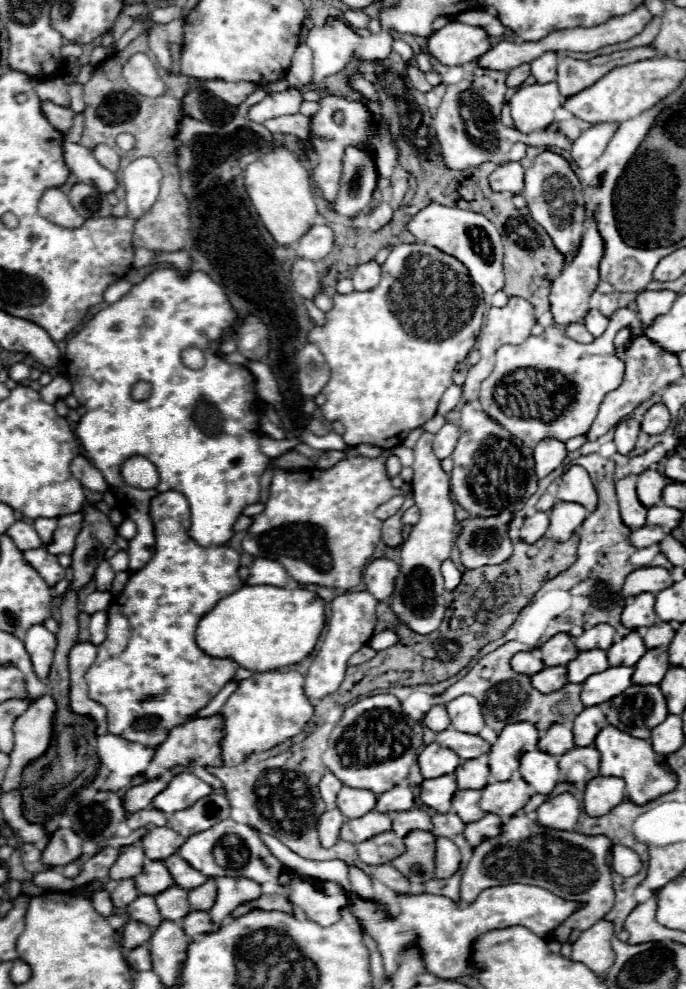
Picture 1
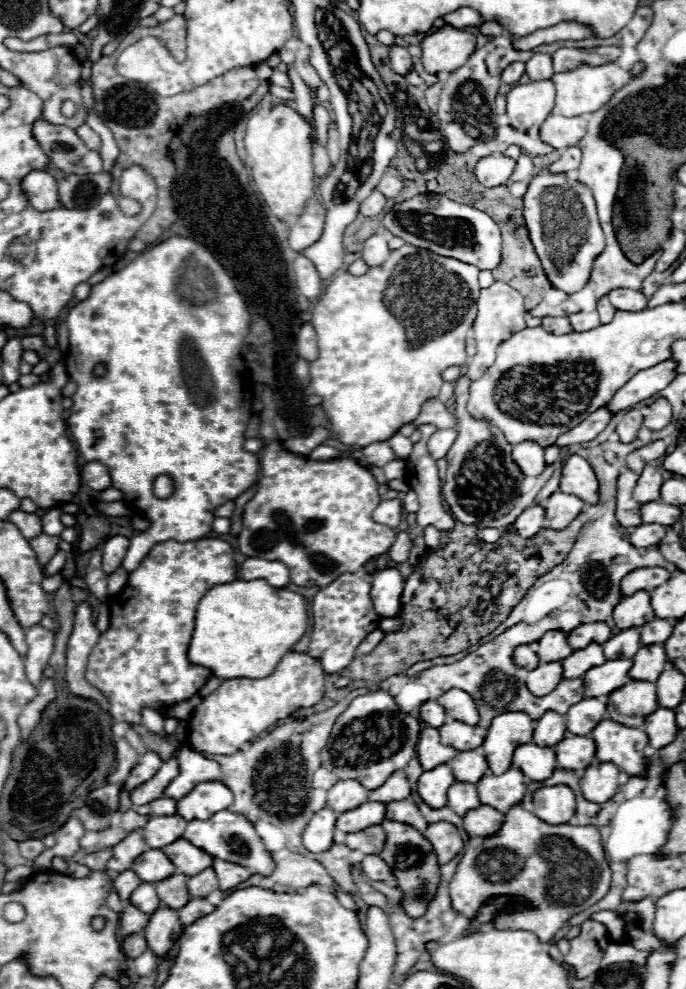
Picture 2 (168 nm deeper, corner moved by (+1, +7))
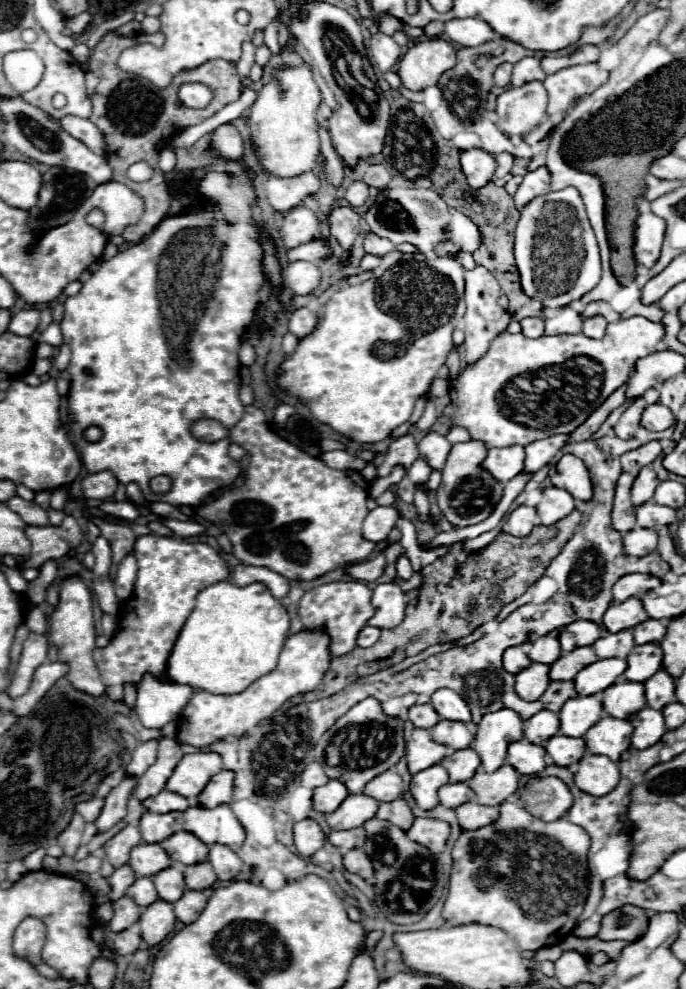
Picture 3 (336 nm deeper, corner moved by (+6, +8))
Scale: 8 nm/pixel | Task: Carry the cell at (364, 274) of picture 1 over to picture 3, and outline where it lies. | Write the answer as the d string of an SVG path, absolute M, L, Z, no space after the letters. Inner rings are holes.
M368 232L368 234L364 236L364 250L366 250L368 254L384 256L384 254L392 252L394 248L396 248L396 246L394 246L390 240L380 238L380 236L374 236L374 232Z

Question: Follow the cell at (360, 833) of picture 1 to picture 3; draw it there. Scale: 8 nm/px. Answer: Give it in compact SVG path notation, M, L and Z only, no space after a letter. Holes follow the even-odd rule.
M350 794L332 814L326 816L326 822L332 830L358 828L366 820L374 818L376 810L378 810L378 802L374 798L364 794Z

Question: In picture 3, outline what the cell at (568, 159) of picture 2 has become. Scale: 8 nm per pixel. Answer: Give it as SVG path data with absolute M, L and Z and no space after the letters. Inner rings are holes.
M538 168L534 172L528 172L524 176L522 186L518 188L518 192L514 194L514 204L518 210L522 210L528 202L532 202L536 196L546 194L548 192L548 184L550 184L550 176L546 176L546 168Z

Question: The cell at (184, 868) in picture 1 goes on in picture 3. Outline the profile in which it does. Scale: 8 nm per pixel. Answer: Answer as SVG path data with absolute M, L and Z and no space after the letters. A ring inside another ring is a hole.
M176 832L174 836L162 840L160 846L170 852L172 860L178 860L182 864L198 864L208 856L208 846L192 832Z

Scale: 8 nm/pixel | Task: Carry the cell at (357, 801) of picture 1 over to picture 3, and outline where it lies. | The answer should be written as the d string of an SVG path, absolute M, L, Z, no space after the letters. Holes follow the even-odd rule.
M328 780L328 784L314 788L312 808L322 814L330 814L330 812L334 812L334 808L338 808L338 804L346 796L348 796L348 790L340 780Z

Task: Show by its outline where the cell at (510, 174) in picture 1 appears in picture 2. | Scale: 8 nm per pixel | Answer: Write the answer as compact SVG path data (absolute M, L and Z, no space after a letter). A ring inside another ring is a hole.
M493 153L477 163L475 175L485 187L497 187L497 185L507 185L515 167L517 167L515 159L503 153Z

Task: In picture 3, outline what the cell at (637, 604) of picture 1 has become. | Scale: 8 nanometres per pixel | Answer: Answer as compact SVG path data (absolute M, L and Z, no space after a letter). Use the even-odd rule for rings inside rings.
M630 598L620 604L610 604L610 608L604 614L604 628L608 632L620 632L626 628L634 628L644 620L648 620L648 616L644 612L642 602L638 598Z

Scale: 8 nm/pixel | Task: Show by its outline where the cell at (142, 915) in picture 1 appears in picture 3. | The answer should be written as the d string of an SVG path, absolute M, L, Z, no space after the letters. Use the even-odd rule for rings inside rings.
M138 876L136 880L134 880L134 884L126 890L126 896L130 896L138 906L142 906L142 908L146 908L146 906L150 906L154 900L158 900L158 892L156 892L156 888L154 888L154 882L152 882L152 878L148 878L148 876Z

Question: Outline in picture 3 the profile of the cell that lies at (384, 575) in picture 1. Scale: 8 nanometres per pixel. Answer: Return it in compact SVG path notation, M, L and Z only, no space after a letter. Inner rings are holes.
M396 582L378 584L372 592L372 604L376 608L376 614L368 620L368 626L384 630L398 626L404 620L406 600L404 600L404 592Z

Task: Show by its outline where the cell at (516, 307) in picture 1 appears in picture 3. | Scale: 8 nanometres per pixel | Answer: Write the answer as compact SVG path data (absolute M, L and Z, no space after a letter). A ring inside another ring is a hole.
M474 266L472 270L464 272L464 282L466 282L466 286L464 286L466 340L462 344L462 352L464 352L464 362L474 364L474 360L478 360L478 356L482 356L482 352L486 352L486 348L490 346L490 340L494 340L494 336L498 336L506 330L506 326L512 320L512 314L508 310L506 294L502 292L500 284L496 282L496 278L490 270L486 270L482 266Z

